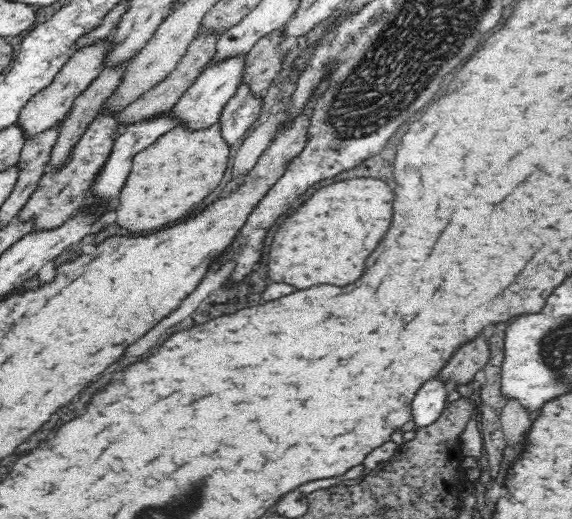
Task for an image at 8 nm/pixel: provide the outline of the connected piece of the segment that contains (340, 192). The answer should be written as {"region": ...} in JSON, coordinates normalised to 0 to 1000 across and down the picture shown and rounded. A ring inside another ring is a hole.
{"region":[[[608,345],[556,364],[483,445],[469,487],[469,534],[517,557],[556,545],[612,549],[636,530],[640,499],[685,430],[685,364],[657,345]]]}

